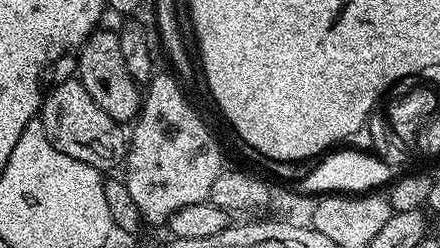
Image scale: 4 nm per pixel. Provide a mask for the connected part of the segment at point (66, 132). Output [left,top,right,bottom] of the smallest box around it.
[39,78,127,170]

